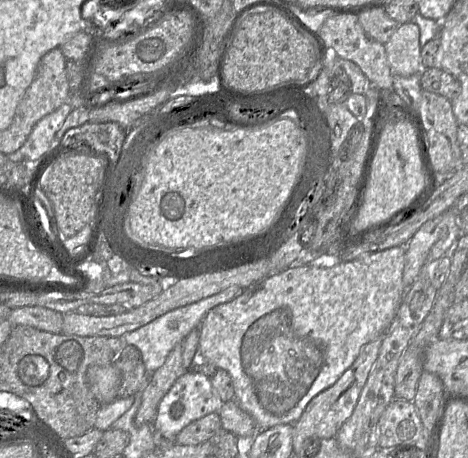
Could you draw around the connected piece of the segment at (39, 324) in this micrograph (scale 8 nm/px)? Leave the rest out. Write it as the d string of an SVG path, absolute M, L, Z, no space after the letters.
M41 306L11 309L7 320L12 326L26 325L54 334L62 333L63 314Z

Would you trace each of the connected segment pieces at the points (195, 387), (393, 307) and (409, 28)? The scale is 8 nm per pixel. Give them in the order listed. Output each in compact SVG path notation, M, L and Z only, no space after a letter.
M187 370L176 379L159 402L153 428L166 441L175 441L177 434L191 422L210 413L218 413L223 405L211 380L196 370Z
M392 247L383 251L360 254L353 260L341 261L333 267L303 265L290 267L280 273L266 277L261 282L244 290L233 300L219 304L208 311L201 321L200 359L213 364L218 369L226 370L230 374L235 388L234 400L243 411L255 420L259 430L276 425L295 424L309 402L316 395L332 386L353 364L362 347L382 337L391 325L403 297L405 253L404 247Z
M410 21L400 24L384 44L387 59L394 75L420 75L423 71L418 26Z

